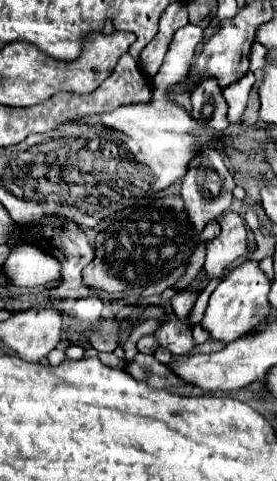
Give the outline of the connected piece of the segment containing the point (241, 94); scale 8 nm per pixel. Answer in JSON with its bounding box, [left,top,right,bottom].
[223,71,254,127]

